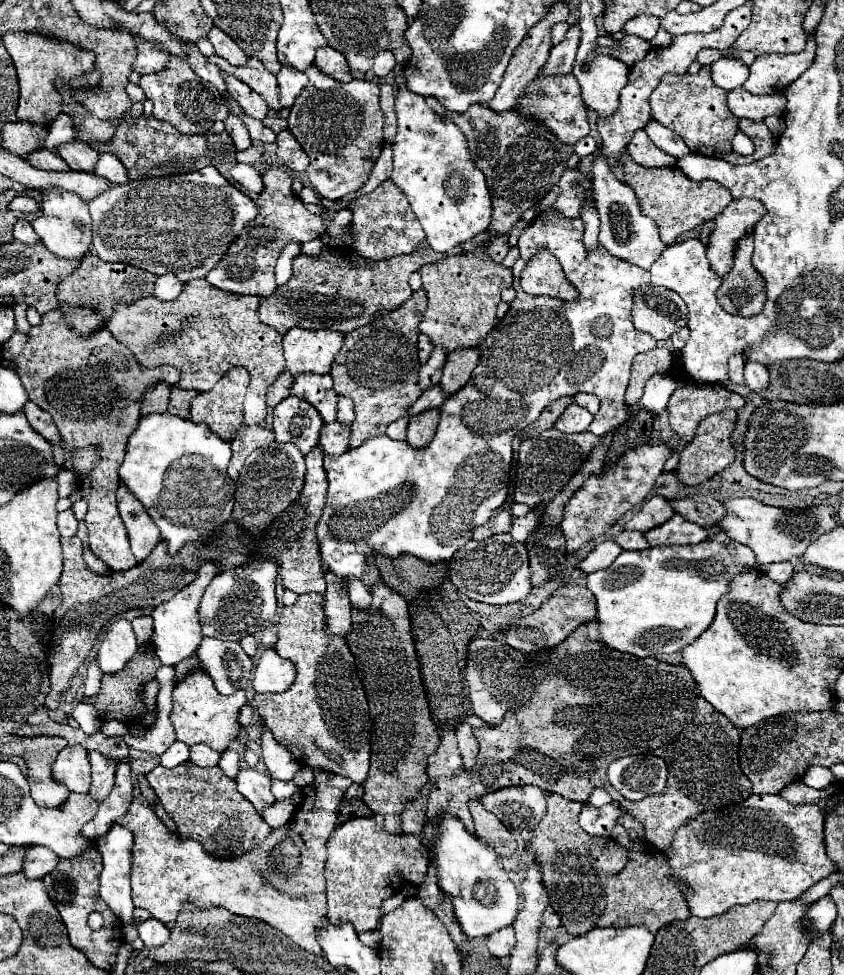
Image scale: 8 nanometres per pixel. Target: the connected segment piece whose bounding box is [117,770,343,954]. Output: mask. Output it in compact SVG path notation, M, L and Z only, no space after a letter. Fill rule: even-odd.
M315 770L315 780L313 784L305 786L305 800L303 804L295 810L295 814L291 816L291 822L287 822L287 826L279 828L279 830L271 830L271 834L251 852L245 852L243 856L235 858L235 860L217 860L213 856L209 856L199 842L193 840L183 840L177 834L169 832L163 822L153 814L151 808L143 806L139 800L133 800L129 812L119 818L117 822L127 826L129 830L133 830L135 836L135 846L133 846L133 870L131 870L131 888L133 888L133 904L137 908L145 908L151 918L157 918L161 922L175 922L175 914L179 912L179 906L183 902L191 902L197 908L211 908L211 906L221 906L231 910L233 914L241 914L247 918L257 918L263 920L267 924L271 924L275 930L283 932L289 940L297 942L301 948L311 950L313 954L321 954L321 946L315 940L315 928L321 924L321 920L327 916L327 908L325 908L325 860L327 860L327 840L331 836L331 832L335 830L335 812L337 806L343 798L341 790L335 790L329 786L329 776L323 770ZM283 834L287 834L289 838L293 838L293 842L299 846L301 850L301 868L299 874L295 874L295 878L279 878L279 874L271 874L271 870L267 870L267 862L271 862L271 846L275 846L275 842L279 842L279 838L283 838Z

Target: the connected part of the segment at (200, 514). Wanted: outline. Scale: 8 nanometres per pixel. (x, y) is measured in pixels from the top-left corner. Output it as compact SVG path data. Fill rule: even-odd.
M149 414L141 418L139 428L129 438L125 462L119 468L119 476L123 484L135 494L135 498L145 506L153 522L159 526L161 540L167 542L167 554L177 554L187 542L209 540L215 532L219 532L219 526L225 526L231 518L235 484L227 476L229 460L229 442L221 440L203 424L195 424L171 414Z

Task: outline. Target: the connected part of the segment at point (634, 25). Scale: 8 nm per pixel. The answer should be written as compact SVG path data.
M643 14L639 18L631 18L631 22L627 22L627 26L623 26L623 30L627 34L635 34L643 40L651 40L657 32L657 22L655 22L655 18Z

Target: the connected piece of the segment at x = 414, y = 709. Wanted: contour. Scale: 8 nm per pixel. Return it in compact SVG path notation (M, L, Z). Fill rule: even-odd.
M377 582L371 590L371 596L373 602L369 610L359 612L353 608L353 630L347 636L347 644L355 658L373 720L371 770L365 782L363 798L375 814L385 818L383 830L387 834L403 834L401 814L405 804L419 798L421 788L427 784L427 758L437 750L437 746L421 746L417 740L413 740L415 716L431 716L431 708L417 660L409 604L385 582Z

